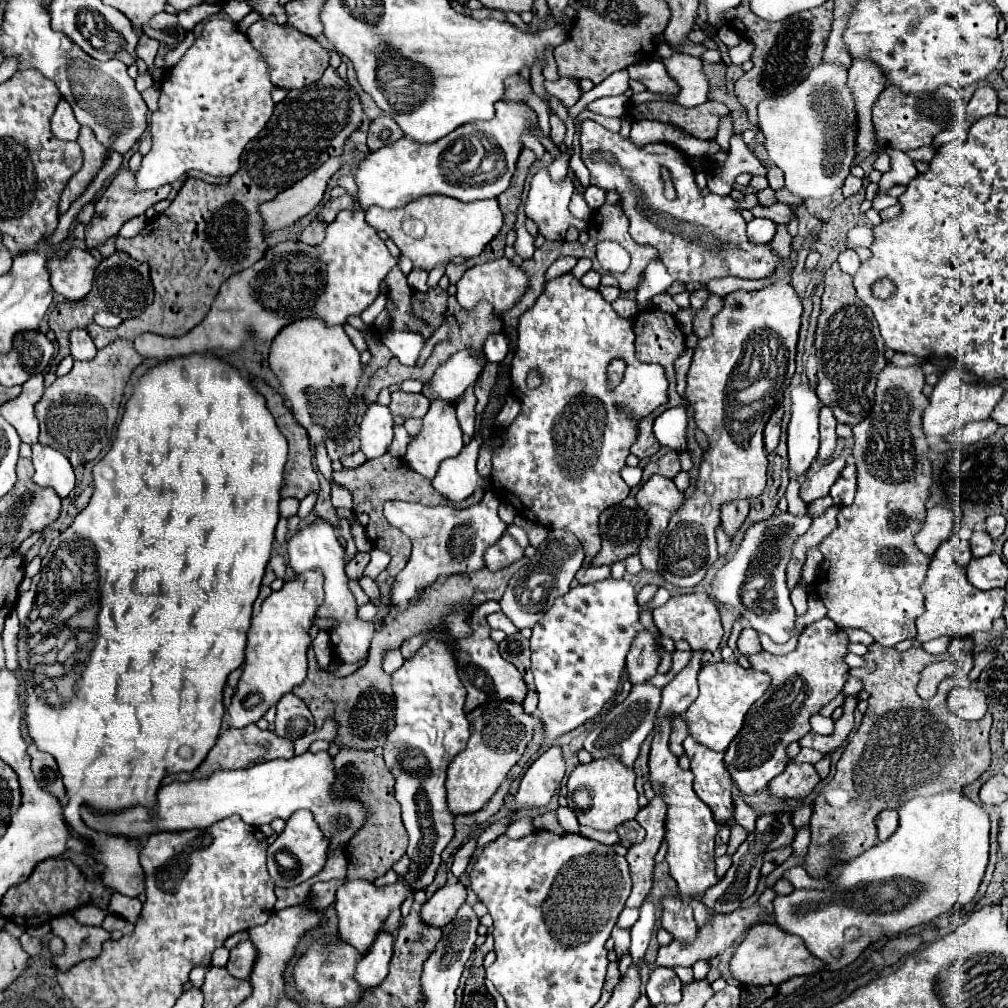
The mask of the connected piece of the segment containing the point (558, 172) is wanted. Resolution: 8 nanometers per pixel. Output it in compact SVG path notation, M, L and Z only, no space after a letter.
M564 150L562 156L548 166L548 172L550 172L550 176L554 180L562 180L568 174L568 160L570 160L570 156L572 156L572 150Z

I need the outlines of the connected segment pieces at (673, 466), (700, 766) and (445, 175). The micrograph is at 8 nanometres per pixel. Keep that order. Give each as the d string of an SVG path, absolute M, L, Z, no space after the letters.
M670 450L668 454L660 456L656 462L646 464L646 472L648 472L648 470L650 470L650 476L658 472L658 474L662 474L662 476L666 476L666 478L674 478L676 474L682 472L682 468L680 468L680 454Z
M686 736L684 750L690 758L690 770L694 774L694 792L706 802L718 822L730 822L734 814L732 806L732 778L722 762L724 752L714 752L692 736Z
M498 102L496 116L490 122L464 124L432 144L420 144L404 136L396 144L372 152L360 162L356 172L356 184L360 188L356 200L360 208L366 210L374 204L400 208L428 194L442 194L462 202L498 198L510 186L516 158L522 150L520 134L528 116L530 110L520 104Z

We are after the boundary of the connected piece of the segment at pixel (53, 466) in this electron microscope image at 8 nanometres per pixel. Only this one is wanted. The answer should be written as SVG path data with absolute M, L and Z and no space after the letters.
M40 442L32 444L32 462L34 476L32 480L38 486L50 486L58 492L60 498L66 498L74 490L74 470L68 458L62 452L56 452L52 446L44 446Z

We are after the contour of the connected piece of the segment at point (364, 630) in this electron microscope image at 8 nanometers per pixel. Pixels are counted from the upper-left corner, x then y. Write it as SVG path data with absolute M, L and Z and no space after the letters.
M320 520L320 524L308 524L304 530L300 530L292 540L288 542L288 554L290 554L290 566L296 574L304 574L308 570L318 570L324 576L324 602L318 608L316 616L318 618L332 618L334 626L330 628L330 642L332 650L338 660L346 664L356 664L360 658L366 656L370 642L374 634L378 632L374 622L366 622L358 618L358 604L352 596L352 592L346 586L346 576L344 576L344 548L340 546L338 538L330 522Z

